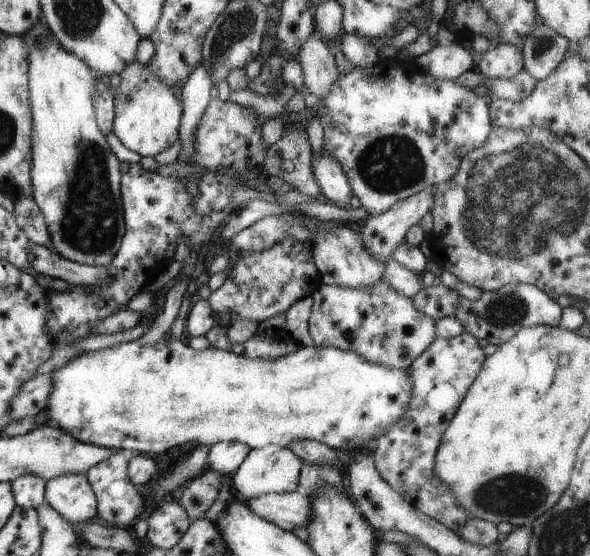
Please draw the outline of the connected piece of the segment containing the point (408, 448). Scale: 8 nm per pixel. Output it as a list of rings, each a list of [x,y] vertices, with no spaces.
[[[462,332],[448,339],[436,338],[426,345],[404,369],[412,383],[406,409],[382,435],[378,435],[376,447],[371,452],[378,475],[400,497],[455,534],[466,523],[466,511],[459,507],[448,487],[434,477],[432,467],[440,438],[484,361],[483,349],[478,347],[476,340]]]

